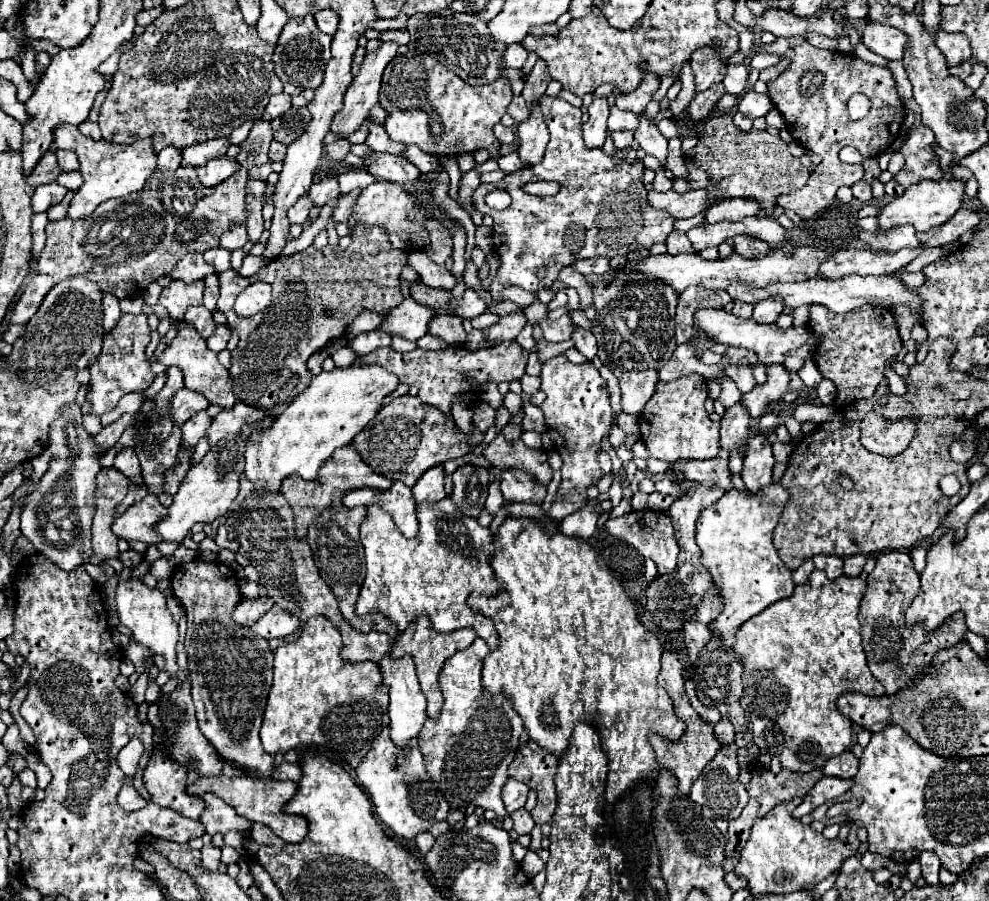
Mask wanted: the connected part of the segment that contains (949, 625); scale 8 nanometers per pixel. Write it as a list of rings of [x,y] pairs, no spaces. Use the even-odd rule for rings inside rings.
[[[900,551],[882,553],[876,559],[874,571],[866,579],[866,593],[860,601],[858,619],[862,625],[862,641],[864,641],[868,667],[872,675],[884,685],[886,695],[896,695],[900,689],[910,685],[914,677],[920,675],[932,663],[938,651],[958,645],[968,631],[962,613],[954,613],[940,629],[926,635],[922,625],[908,627],[904,621],[904,613],[910,607],[910,601],[916,595],[916,591],[920,591],[918,573],[914,571],[914,563],[910,555]]]

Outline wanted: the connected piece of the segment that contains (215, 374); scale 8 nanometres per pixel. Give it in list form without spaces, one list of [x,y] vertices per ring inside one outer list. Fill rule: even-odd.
[[[182,323],[182,327],[180,327],[178,335],[174,337],[174,341],[158,357],[158,363],[162,363],[164,367],[170,367],[170,365],[180,367],[182,373],[184,373],[186,389],[202,393],[212,405],[220,405],[222,409],[232,409],[234,407],[236,397],[232,393],[232,381],[230,381],[228,371],[218,363],[216,353],[206,347],[206,341],[190,325]]]

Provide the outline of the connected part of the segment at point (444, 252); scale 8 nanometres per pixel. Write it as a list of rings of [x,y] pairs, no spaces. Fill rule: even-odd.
[[[426,219],[424,227],[428,229],[430,243],[426,247],[422,247],[420,251],[426,253],[434,263],[444,265],[444,261],[452,255],[452,233],[448,231],[448,227],[444,227],[436,219]]]

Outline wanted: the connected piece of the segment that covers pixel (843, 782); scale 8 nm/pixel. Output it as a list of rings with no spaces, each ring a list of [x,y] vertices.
[[[822,777],[812,789],[810,793],[802,799],[802,803],[792,811],[794,819],[802,819],[804,815],[810,815],[816,807],[840,797],[842,793],[846,793],[852,785],[852,779],[838,779],[838,777]]]

